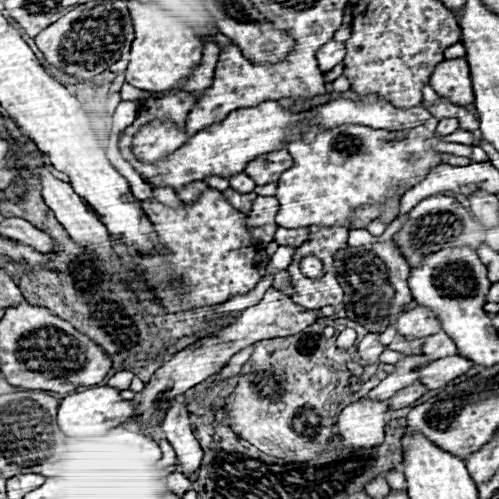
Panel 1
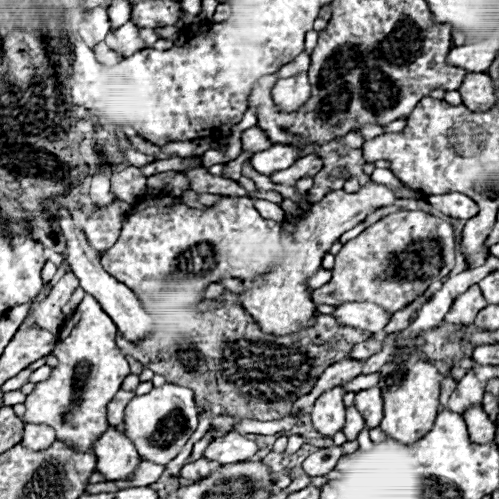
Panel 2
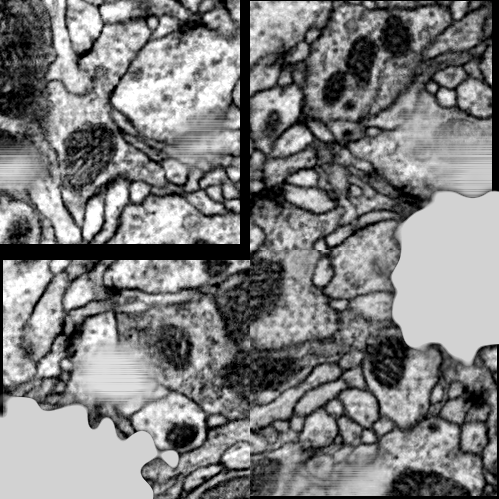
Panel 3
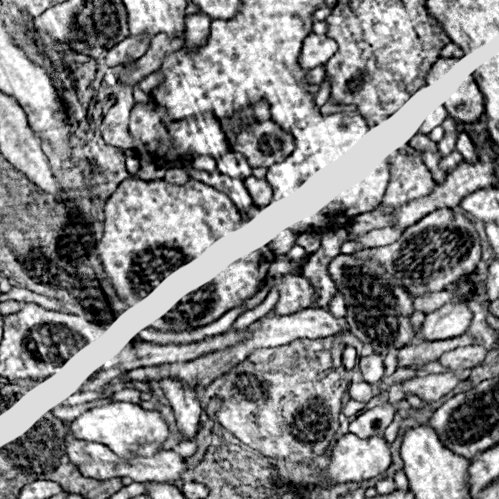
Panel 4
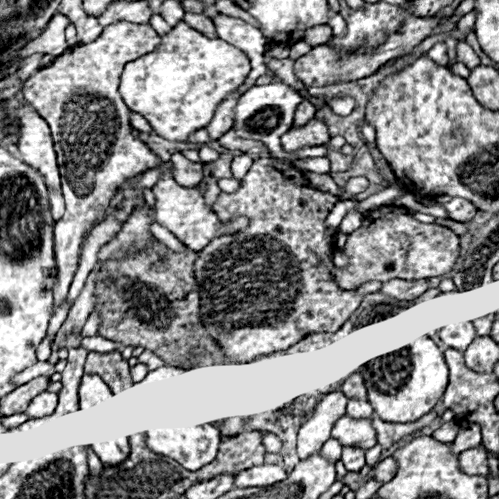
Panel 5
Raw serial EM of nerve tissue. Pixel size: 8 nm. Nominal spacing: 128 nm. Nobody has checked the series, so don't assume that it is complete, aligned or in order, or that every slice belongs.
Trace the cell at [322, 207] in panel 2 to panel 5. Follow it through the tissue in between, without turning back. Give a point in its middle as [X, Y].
[262, 291]

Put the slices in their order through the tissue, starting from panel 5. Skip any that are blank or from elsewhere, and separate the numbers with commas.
5, 3, 2, 4, 1

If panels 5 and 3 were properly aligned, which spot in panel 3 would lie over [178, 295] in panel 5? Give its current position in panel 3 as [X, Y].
[186, 323]

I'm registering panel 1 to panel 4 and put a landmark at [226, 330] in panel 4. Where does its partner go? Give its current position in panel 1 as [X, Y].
[220, 322]

